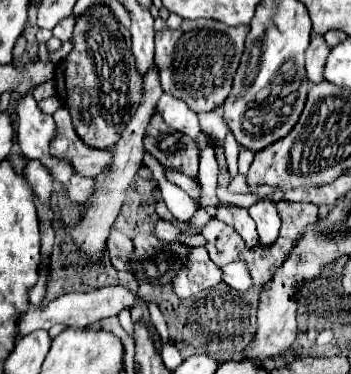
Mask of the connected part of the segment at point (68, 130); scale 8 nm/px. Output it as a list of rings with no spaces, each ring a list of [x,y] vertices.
[[[59,107],[53,115],[55,119],[55,137],[51,141],[51,155],[55,159],[67,161],[77,175],[83,177],[97,177],[99,173],[107,171],[107,159],[111,159],[111,151],[93,151],[91,147],[83,145],[75,135],[71,115],[65,107]]]

